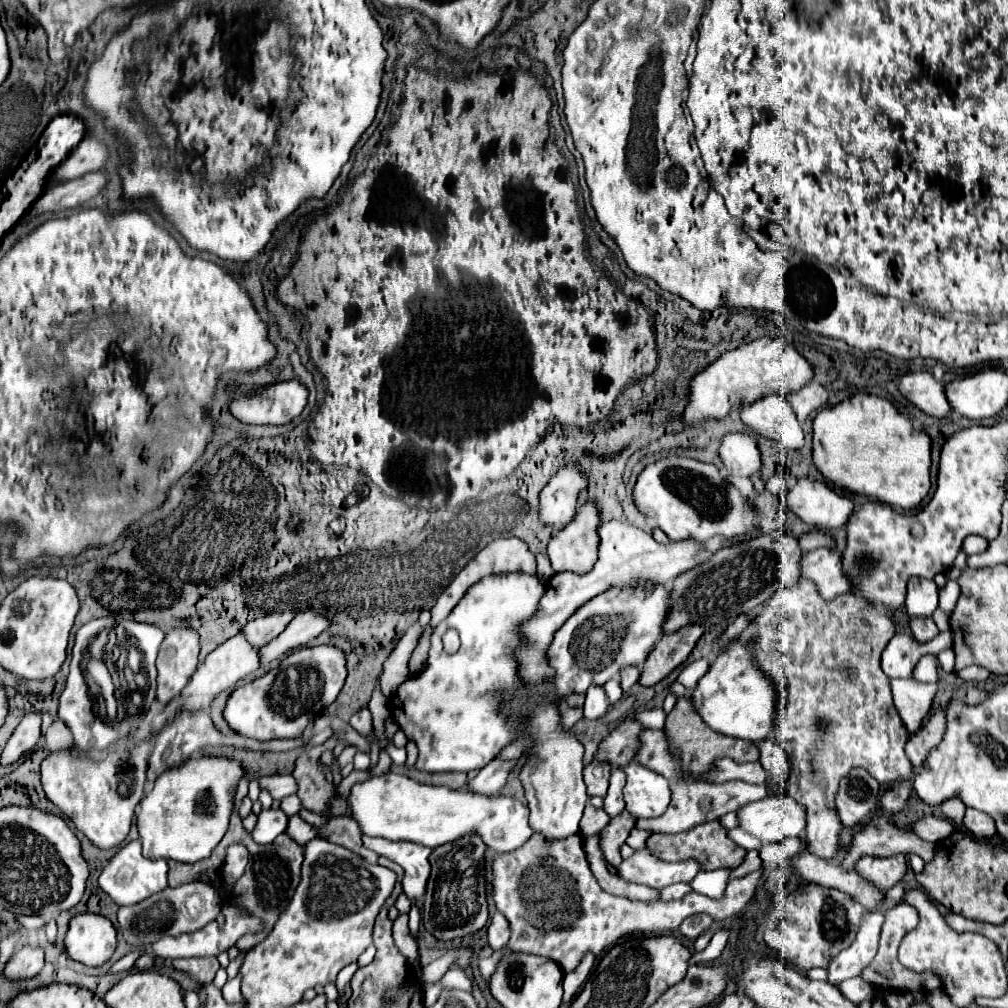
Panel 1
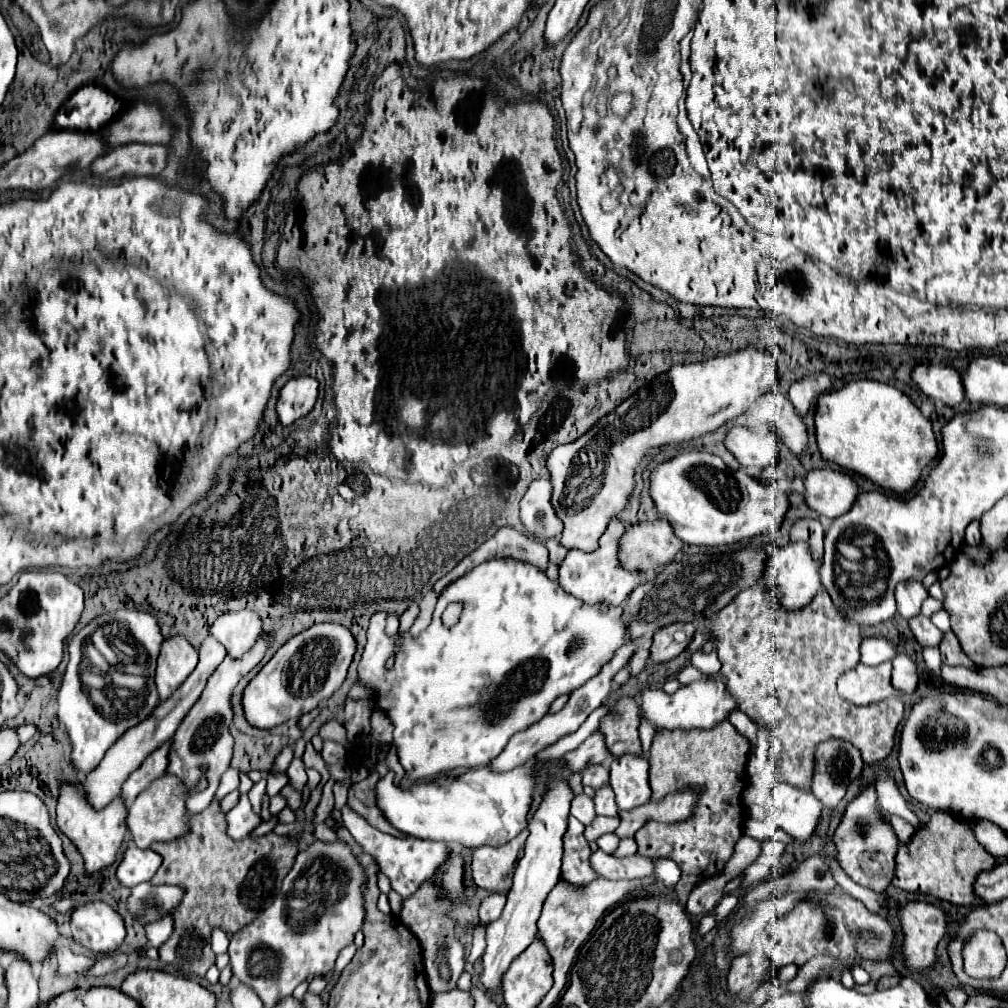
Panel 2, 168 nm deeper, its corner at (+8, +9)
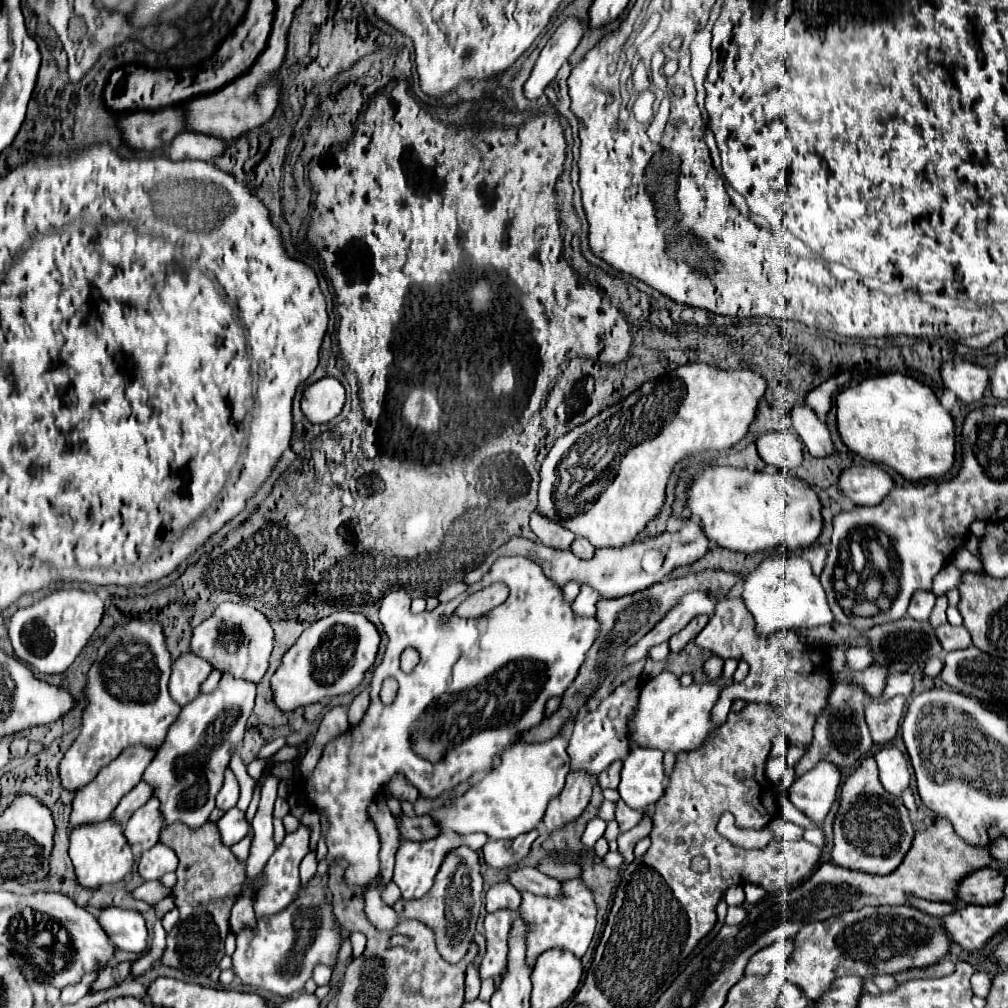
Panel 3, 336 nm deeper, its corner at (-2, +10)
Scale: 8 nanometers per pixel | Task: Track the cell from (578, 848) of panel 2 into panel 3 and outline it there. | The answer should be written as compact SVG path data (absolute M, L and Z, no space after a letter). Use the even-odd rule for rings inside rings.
M593 818L581 836L581 844L585 846L585 850L593 850L595 842L603 836L603 832L605 832L605 822L601 818Z

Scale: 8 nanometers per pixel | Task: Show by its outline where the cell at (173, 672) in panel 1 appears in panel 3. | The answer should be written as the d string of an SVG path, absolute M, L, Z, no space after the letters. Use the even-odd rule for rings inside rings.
M193 652L181 654L171 664L171 670L173 670L171 680L169 680L171 698L179 706L185 706L187 702L195 700L197 694L199 694L199 686L207 678L211 668L213 666L205 658L193 654Z

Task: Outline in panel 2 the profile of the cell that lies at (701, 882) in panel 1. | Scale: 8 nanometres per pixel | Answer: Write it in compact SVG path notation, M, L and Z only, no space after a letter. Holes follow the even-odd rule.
M653 859L653 863L657 863L653 875L657 875L657 879L661 879L665 887L673 887L679 881L681 869L671 859Z

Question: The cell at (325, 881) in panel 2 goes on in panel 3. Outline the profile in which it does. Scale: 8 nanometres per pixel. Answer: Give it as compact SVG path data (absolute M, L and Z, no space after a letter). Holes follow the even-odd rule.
M317 874L307 886L301 886L297 898L281 912L259 918L255 932L237 934L237 950L233 954L233 970L245 986L261 988L279 996L301 992L313 976L317 964L337 966L337 954L345 940L345 930L331 912L331 892L327 888L329 874Z

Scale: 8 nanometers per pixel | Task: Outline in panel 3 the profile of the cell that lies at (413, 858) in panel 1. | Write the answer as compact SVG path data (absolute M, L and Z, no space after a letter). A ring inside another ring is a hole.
M439 834L431 840L425 842L409 842L409 840L401 840L399 850L397 850L397 864L395 864L395 874L393 874L393 882L401 888L403 900L413 900L413 898L421 898L425 892L429 892L429 888L433 886L433 878L439 872L439 866L443 864L445 856L459 848L459 846L469 846L471 850L479 852L485 842L489 838L485 834L471 834L471 836L457 836L457 834Z

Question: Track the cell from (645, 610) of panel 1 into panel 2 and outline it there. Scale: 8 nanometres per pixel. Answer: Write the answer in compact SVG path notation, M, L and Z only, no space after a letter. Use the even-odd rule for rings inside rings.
M491 559L491 561L485 561L485 563L477 565L473 571L469 571L461 579L453 581L439 595L439 601L437 601L437 607L435 607L433 621L431 621L429 629L425 629L417 637L411 637L409 631L407 633L397 633L397 635L387 635L385 633L385 623L387 623L387 617L389 617L389 611L375 611L375 615L371 617L371 623L369 623L369 631L367 631L367 645L365 645L363 657L361 657L359 667L357 667L357 671L359 671L359 683L371 691L373 705L377 703L377 709L383 711L391 719L391 723L393 723L393 745L397 747L399 763L405 767L409 781L435 779L437 775L447 773L447 771L453 771L457 767L467 767L467 769L471 769L471 767L485 767L485 765L489 765L505 749L505 745L513 737L513 733L523 731L525 727L529 727L535 721L539 721L543 715L547 715L549 705L559 695L571 693L573 689L581 687L587 679L591 679L593 675L597 675L599 669L605 663L609 663L609 659L615 655L615 651L627 641L627 629L625 629L625 623L621 619L621 613L623 613L623 607L621 605L619 607L605 607L603 603L599 603L599 605L587 607L585 603L577 601L577 597L565 593L555 581L549 581L543 571L539 571L537 567L533 567L529 563L515 561L515 559ZM457 601L463 601L465 603L463 613L461 613L461 619L459 619L457 625L445 627L441 623L441 613L443 613L443 609L449 603ZM389 657L395 657L395 667L391 671L385 667L385 661Z

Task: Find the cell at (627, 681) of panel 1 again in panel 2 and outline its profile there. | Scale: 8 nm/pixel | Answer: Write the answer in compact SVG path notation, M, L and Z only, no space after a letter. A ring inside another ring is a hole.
M641 645L641 647L635 651L635 655L631 657L631 661L629 661L631 673L633 673L633 675L639 675L639 673L645 669L647 659L649 659L649 647L647 647L647 645Z

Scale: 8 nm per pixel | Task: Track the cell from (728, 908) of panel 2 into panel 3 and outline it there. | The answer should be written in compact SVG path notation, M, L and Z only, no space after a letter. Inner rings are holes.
M777 818L771 822L771 830L773 830L773 838L775 840L799 840L803 836L803 828L795 826L793 822L785 820L785 818Z

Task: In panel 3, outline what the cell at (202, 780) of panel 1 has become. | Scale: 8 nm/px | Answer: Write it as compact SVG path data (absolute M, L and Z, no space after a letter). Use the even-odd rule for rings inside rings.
M153 796L141 806L125 826L125 838L129 844L141 844L143 850L153 848L159 842L159 834L165 828L163 814L159 812L159 800Z

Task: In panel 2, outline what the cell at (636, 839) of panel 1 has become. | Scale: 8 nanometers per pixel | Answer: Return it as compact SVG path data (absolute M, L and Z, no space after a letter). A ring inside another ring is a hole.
M621 839L619 847L615 849L615 855L619 855L619 857L627 857L627 855L635 855L635 853L637 853L635 839Z

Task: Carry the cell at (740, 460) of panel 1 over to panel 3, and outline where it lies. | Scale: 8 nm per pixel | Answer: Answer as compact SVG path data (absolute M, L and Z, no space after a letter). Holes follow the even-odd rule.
M769 430L755 438L757 454L765 464L773 464L781 470L795 470L803 460L803 448L793 432Z

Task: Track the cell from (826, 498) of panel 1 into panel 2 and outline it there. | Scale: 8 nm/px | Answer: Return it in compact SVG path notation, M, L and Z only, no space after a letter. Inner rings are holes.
M815 469L805 477L805 501L821 517L835 519L853 507L859 485L853 475L835 469Z

